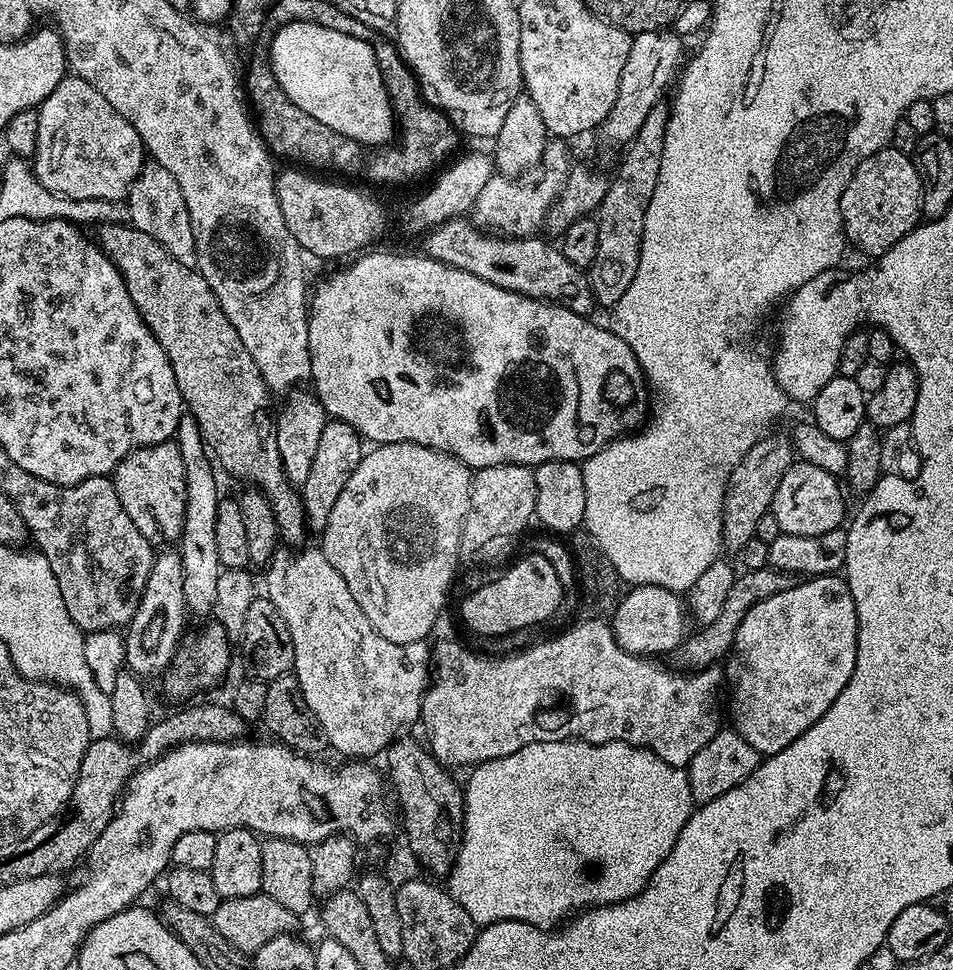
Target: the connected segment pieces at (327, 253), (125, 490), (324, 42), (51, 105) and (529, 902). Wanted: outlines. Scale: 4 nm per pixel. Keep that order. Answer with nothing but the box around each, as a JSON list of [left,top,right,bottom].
[[276,166,388,260],[110,439,186,546],[271,20,393,146],[32,74,146,201],[446,740,694,930]]

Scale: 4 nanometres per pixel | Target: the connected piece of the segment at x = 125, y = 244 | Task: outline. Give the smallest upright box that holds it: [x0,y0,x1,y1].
[98,223,306,545]

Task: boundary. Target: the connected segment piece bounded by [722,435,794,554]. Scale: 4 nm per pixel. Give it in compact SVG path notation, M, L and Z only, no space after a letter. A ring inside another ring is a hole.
M787 435L768 436L757 440L756 445L734 466L728 475L728 485L724 491L724 509L722 510L723 547L739 554L746 542L756 539L758 521L762 514L770 511L774 502L774 494L778 494L778 482L782 482L782 474L794 463L792 441Z

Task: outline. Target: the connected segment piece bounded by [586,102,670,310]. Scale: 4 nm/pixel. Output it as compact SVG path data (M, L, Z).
M661 102L646 114L646 122L642 122L642 130L638 130L636 138L623 149L624 157L620 160L620 169L616 177L611 177L606 198L595 217L598 222L598 254L592 267L587 269L588 285L597 305L604 310L611 310L626 294L630 282L634 282L634 274L638 274L638 258L642 246L642 234L646 226L646 206L650 206L650 198L654 194L654 186L658 186L658 174L662 170L662 146L666 142L666 126L670 108Z

